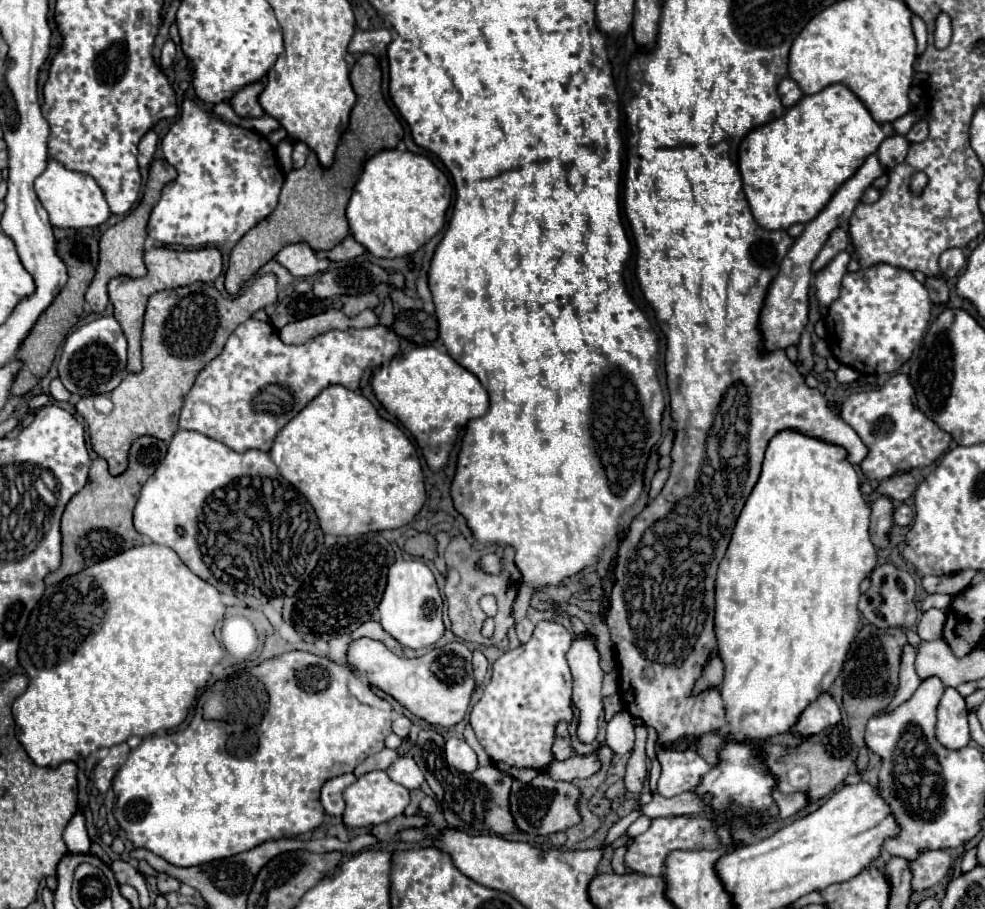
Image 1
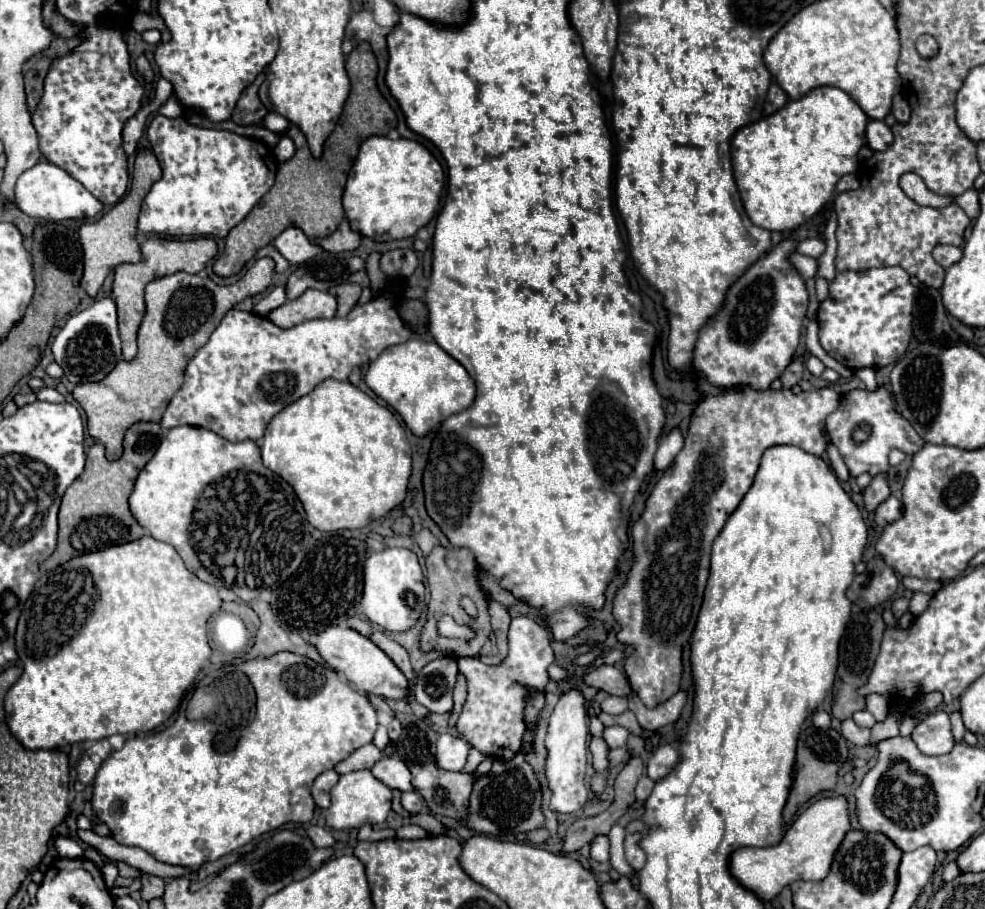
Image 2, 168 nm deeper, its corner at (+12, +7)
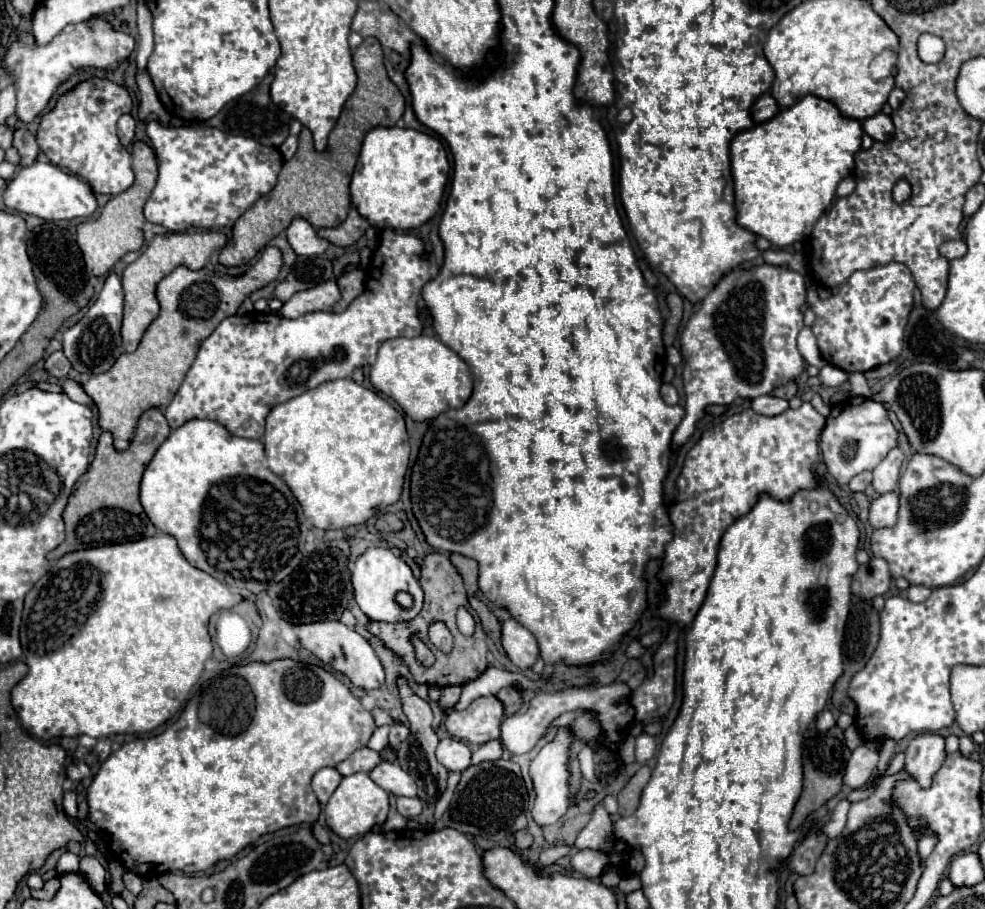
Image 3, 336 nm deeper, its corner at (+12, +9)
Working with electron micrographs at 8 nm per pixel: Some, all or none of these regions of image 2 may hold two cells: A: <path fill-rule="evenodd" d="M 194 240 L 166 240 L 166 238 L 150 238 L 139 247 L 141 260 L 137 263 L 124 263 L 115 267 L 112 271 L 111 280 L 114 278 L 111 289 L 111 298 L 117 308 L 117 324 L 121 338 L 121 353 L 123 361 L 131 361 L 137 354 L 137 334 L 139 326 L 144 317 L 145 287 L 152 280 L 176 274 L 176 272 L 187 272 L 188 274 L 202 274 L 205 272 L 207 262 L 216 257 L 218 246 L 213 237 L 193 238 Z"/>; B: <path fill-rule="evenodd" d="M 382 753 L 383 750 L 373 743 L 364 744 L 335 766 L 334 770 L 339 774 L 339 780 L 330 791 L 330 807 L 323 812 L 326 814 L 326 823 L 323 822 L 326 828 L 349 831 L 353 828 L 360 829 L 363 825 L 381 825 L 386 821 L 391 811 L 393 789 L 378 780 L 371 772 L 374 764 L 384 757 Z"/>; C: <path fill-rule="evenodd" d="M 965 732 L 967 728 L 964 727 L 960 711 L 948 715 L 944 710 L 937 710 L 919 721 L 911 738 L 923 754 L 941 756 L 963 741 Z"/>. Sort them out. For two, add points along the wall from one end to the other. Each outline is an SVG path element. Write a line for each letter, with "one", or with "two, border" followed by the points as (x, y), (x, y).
A: one
B: two, border (370, 769), (355, 769), (339, 775)
C: two, border (949, 715), (952, 737), (957, 742)

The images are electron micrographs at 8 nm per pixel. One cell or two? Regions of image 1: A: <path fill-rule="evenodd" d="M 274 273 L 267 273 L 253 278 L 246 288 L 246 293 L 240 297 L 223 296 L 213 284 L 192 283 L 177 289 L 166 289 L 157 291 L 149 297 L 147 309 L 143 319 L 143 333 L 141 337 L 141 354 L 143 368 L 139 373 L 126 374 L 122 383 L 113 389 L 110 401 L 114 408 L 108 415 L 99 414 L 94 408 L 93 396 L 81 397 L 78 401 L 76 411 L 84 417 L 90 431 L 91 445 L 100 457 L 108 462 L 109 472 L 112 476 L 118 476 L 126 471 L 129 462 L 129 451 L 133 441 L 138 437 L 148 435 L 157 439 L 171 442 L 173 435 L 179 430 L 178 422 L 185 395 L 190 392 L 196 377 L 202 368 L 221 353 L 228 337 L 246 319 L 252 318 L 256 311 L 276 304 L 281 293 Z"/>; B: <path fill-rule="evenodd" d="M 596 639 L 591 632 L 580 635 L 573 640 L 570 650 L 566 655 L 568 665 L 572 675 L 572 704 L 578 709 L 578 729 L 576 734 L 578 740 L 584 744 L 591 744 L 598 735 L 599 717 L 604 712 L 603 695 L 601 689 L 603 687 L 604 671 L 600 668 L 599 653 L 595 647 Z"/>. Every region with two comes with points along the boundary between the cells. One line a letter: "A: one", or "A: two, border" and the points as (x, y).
A: one
B: one

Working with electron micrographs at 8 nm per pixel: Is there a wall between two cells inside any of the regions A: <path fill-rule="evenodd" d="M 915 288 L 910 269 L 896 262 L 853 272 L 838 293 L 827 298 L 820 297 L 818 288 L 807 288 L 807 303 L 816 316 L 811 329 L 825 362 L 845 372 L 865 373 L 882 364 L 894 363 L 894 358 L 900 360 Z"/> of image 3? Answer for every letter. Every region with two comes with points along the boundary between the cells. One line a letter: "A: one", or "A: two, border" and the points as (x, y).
A: one

